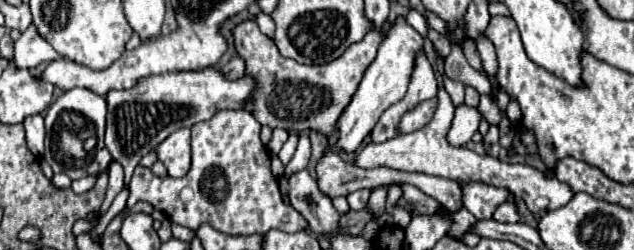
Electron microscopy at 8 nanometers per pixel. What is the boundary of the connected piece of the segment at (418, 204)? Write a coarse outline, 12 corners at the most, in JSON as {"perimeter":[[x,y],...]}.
{"perimeter":[[404,185],[404,199],[412,215],[434,215],[442,207],[412,185]]}

